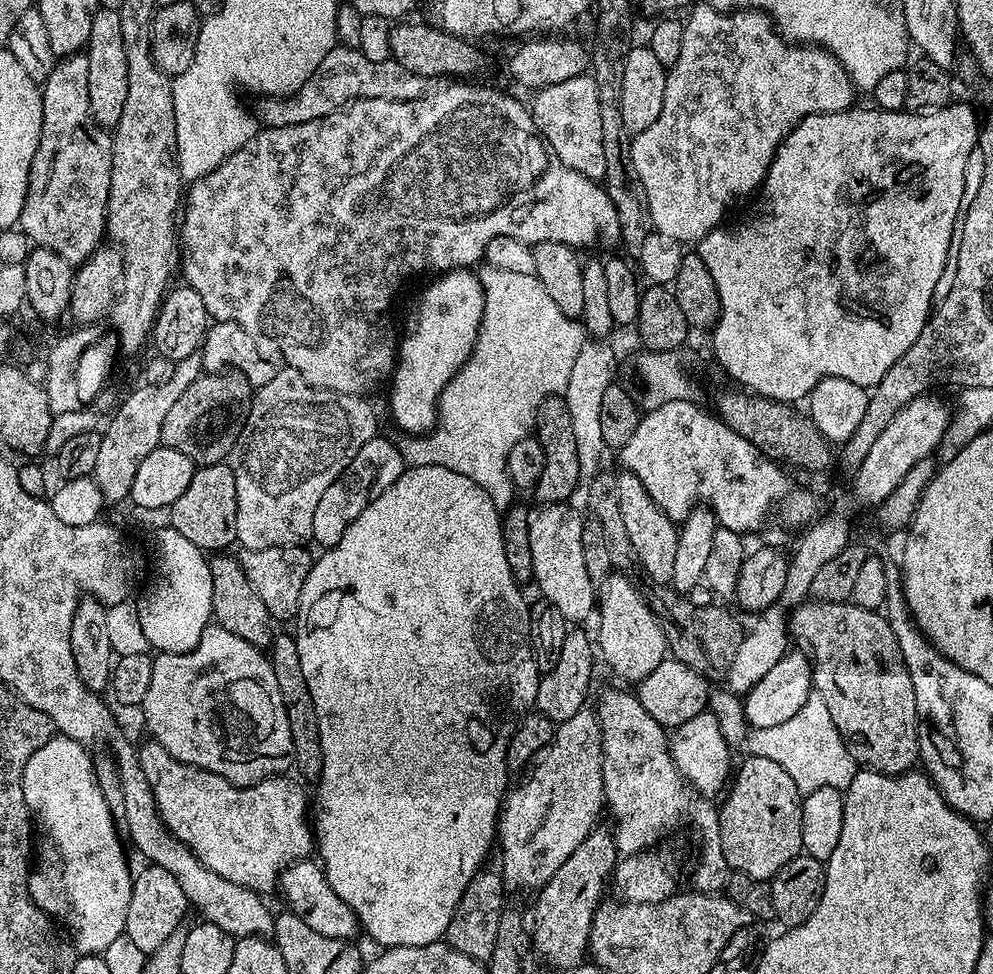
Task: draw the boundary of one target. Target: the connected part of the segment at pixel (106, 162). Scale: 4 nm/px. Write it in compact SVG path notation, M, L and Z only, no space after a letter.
M77 54L57 59L56 65L50 70L50 78L46 78L42 85L42 134L38 138L38 150L34 150L34 162L30 166L28 189L18 225L20 231L27 234L35 247L54 250L54 254L66 258L68 264L85 264L92 259L106 236L111 173L111 135L96 123L90 110L88 57Z

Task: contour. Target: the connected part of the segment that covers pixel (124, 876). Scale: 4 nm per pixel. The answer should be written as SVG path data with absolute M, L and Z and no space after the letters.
M53 734L42 747L34 750L34 754L30 754L30 762L26 762L26 770L22 774L22 790L26 798L26 806L35 827L38 829L38 851L34 856L34 867L28 874L30 898L42 911L59 921L61 925L64 923L68 927L69 933L67 932L67 935L70 937L70 943L76 949L77 953L85 956L94 956L103 954L116 938L124 935L126 910L130 910L130 894L132 893L132 877L134 872L133 869L128 869L128 860L124 857L125 841L122 839L122 836L122 841L120 841L120 836L116 833L117 821L110 814L110 806L106 806L106 798L102 798L102 790L98 786L98 778L96 777L96 766L93 757L91 755L88 757L88 752L89 749L74 738Z

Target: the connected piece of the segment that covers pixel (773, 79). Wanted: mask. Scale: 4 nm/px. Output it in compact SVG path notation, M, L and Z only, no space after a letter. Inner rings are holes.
M710 2L704 4L697 3L695 7L687 13L684 20L684 33L682 34L682 54L678 54L678 62L674 62L672 68L667 69L666 78L666 98L662 102L662 114L658 114L658 119L646 130L635 133L632 136L632 161L634 170L638 170L638 178L642 178L642 186L646 186L646 202L650 202L650 218L652 227L662 235L679 242L699 242L706 234L710 234L715 228L721 227L724 215L739 202L743 196L748 196L752 191L759 189L763 185L768 167L772 164L774 154L778 146L806 118L814 114L826 114L827 112L844 112L853 107L852 100L858 95L848 72L842 66L834 54L830 54L825 48L817 48L807 44L797 44L789 42L780 35L774 27L772 17L766 12L755 10L733 10L724 12L716 8Z

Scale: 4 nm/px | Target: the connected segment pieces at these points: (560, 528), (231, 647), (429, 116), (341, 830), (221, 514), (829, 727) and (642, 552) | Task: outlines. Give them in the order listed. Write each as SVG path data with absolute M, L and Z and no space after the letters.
M571 503L549 504L528 521L530 530L530 554L534 557L532 579L540 587L539 595L558 606L558 614L569 622L584 620L593 615L598 604L598 588L590 574L586 574L586 562L582 558L582 526L585 517L572 509Z
M212 622L202 630L202 638L192 652L161 652L152 665L154 675L142 705L144 720L152 731L151 739L178 758L178 762L218 774L242 788L287 773L288 767L293 767L286 706L282 694L278 694L271 659L261 649Z
M448 82L445 88L429 90L424 95L419 96L417 100L407 100L406 102L394 102L386 98L370 98L369 100L353 100L351 104L339 108L336 112L326 114L322 118L314 118L314 122L302 122L301 124L291 124L290 126L282 126L281 128L261 127L257 131L256 137L253 138L246 146L242 146L242 150L238 150L234 154L230 154L230 158L226 158L226 162L222 162L214 170L210 170L210 174L206 174L202 178L191 181L189 190L186 192L186 199L182 204L182 219L178 224L178 244L184 248L184 280L183 283L187 287L198 290L198 294L202 298L203 304L206 305L209 317L216 322L234 322L238 326L242 326L242 330L246 330L250 334L259 336L265 341L271 342L280 349L282 360L285 365L294 370L298 370L302 374L302 378L307 384L313 384L315 388L324 388L327 392L341 392L347 396L363 396L367 397L368 392L372 392L380 383L387 381L391 377L396 366L396 354L398 351L398 328L392 325L392 316L388 311L392 308L392 299L396 296L396 291L403 286L407 280L412 280L415 276L428 276L427 278L435 278L445 272L455 272L457 270L468 270L473 266L479 265L484 260L484 251L486 246L490 246L490 242L499 236L509 236L518 242L529 246L538 242L562 242L566 246L577 250L585 250L592 244L592 240L597 240L600 244L616 244L620 239L618 213L615 210L614 203L608 197L607 190L603 183L594 181L589 176L583 176L578 170L570 170L556 156L549 153L547 144L540 137L536 130L536 124L532 120L531 111L527 107L524 108L512 96L507 96L504 92L494 92L490 88L471 88L468 82Z
M446 466L405 467L398 482L382 490L382 494L378 494L378 498L374 498L374 502L370 502L370 506L366 506L366 510L362 510L362 514L358 514L358 518L350 522L350 526L346 526L341 540L338 541L338 546L323 549L319 554L321 556L317 555L313 559L310 574L306 574L306 582L302 582L302 598L298 602L298 614L294 621L298 658L302 661L302 675L306 678L306 686L310 686L310 698L314 702L314 714L318 714L318 734L322 742L322 770L320 779L315 785L315 788L317 787L316 796L314 792L314 848L318 853L319 863L324 869L324 876L330 882L334 894L338 894L338 898L342 898L342 902L346 902L346 906L350 906L350 910L356 912L359 927L363 931L365 928L369 938L377 940L381 949L435 944L445 939L450 926L450 918L454 914L454 906L458 906L458 898L462 898L462 890L466 890L470 878L474 878L474 874L478 874L480 869L485 867L489 859L487 858L488 851L491 848L493 851L498 840L500 809L510 788L506 750L522 717L533 711L538 694L538 682L542 675L536 665L536 659L532 656L532 623L528 621L530 604L529 601L524 601L524 596L520 593L523 592L521 585L517 584L514 574L510 574L510 566L506 562L506 550L502 550L501 509L496 508L494 502L490 502L490 494L486 494L486 490L478 486L478 482L470 482L470 478L462 474L454 474L454 470L446 470Z
M231 463L201 464L197 467L190 486L171 507L172 522L170 527L178 530L189 542L194 542L208 554L228 550L236 544L236 519L238 518L238 498L234 490L234 474Z
M818 694L808 696L806 706L802 706L794 718L773 728L750 727L744 719L744 712L728 712L728 708L724 708L721 730L733 749L741 748L741 753L778 762L778 766L782 766L782 770L794 778L794 786L798 786L801 794L822 790L822 786L846 789L858 771L857 762L844 745L838 726L834 726L834 718L830 718L826 702L822 702Z
M621 471L618 475L618 499L619 508L622 510L622 519L626 526L630 543L634 545L636 563L656 586L671 585L674 574L674 558L677 555L678 528L666 514L650 498L646 486L638 482L633 472Z

